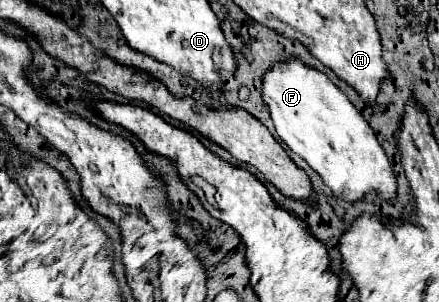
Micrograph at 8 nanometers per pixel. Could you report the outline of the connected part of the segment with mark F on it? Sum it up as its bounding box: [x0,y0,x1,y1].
[263,59,397,203]

